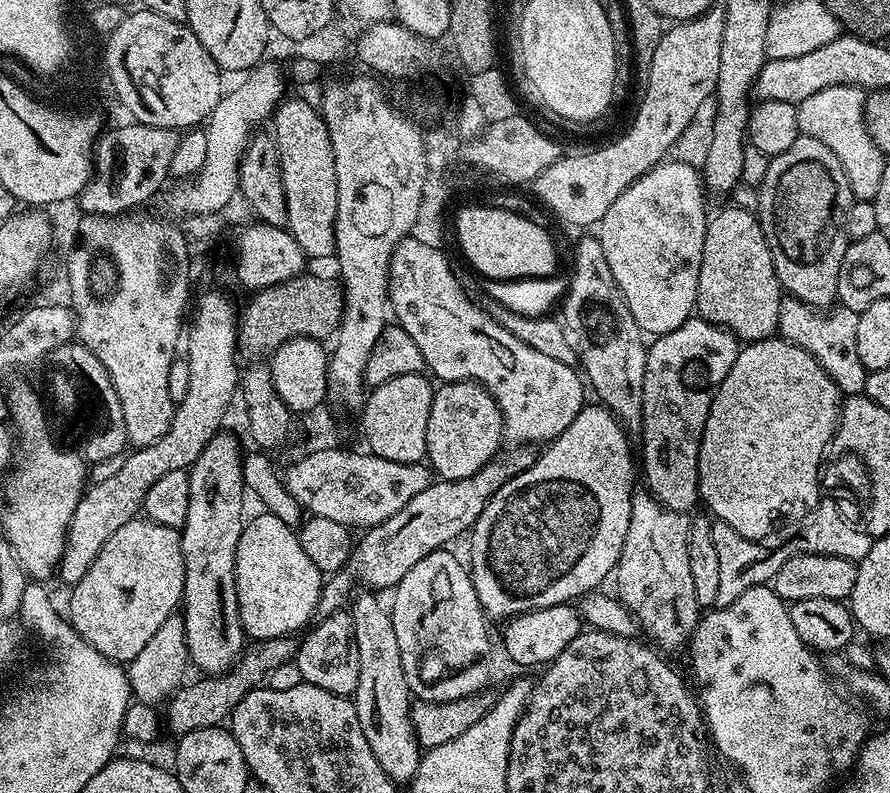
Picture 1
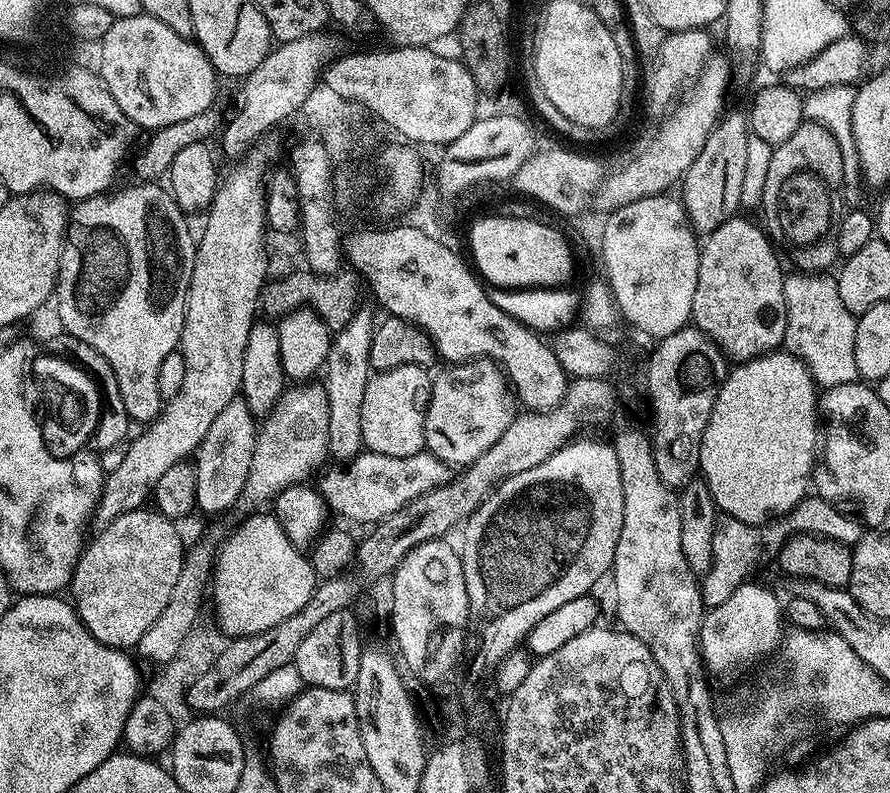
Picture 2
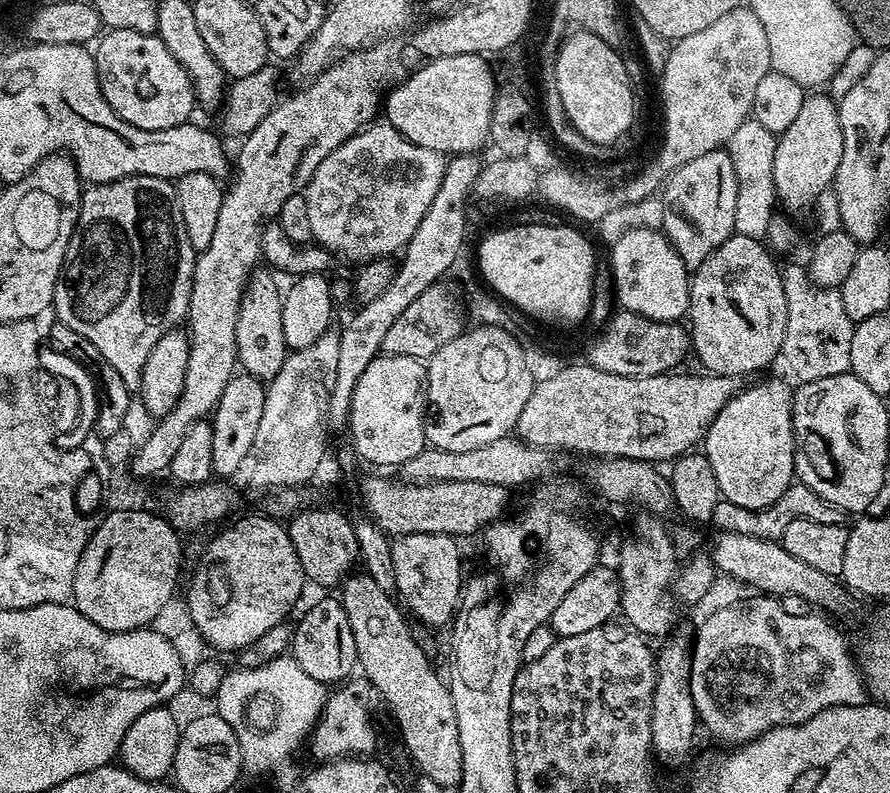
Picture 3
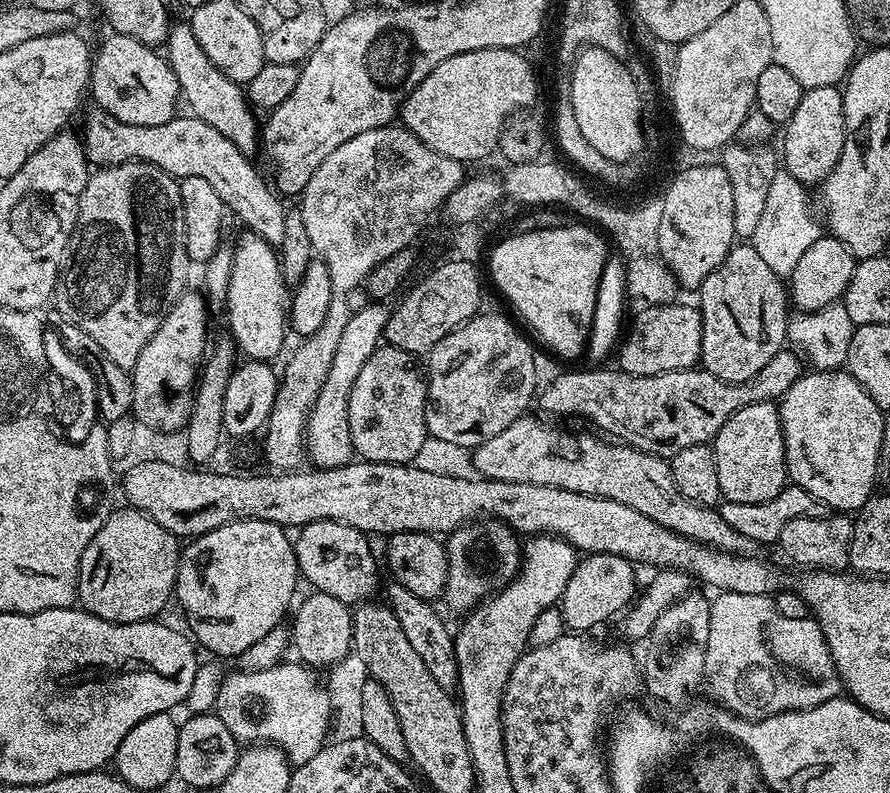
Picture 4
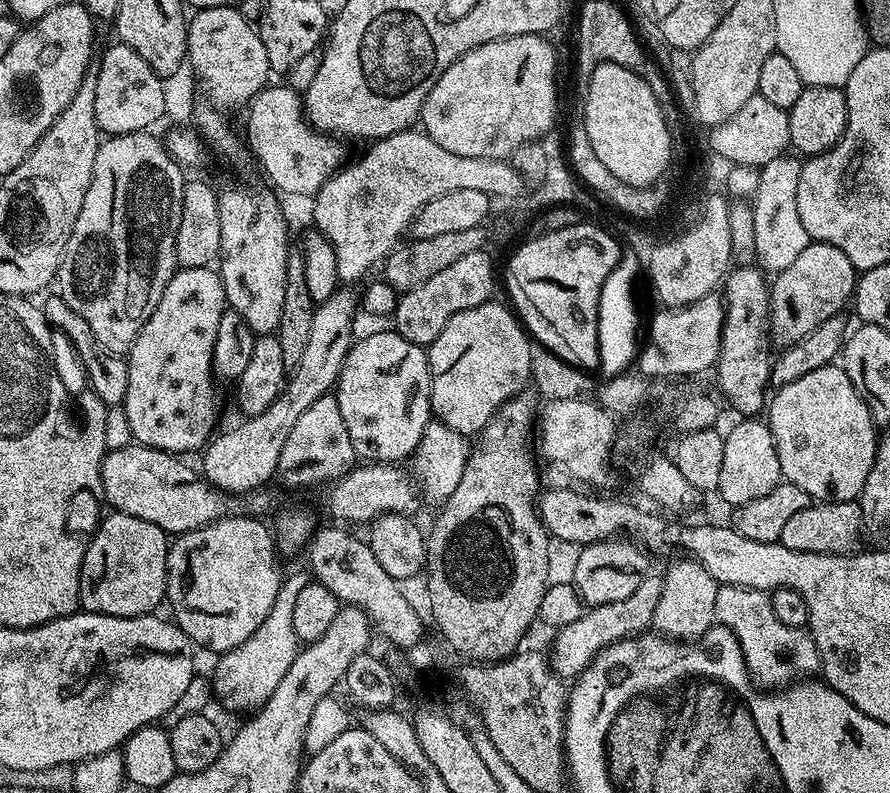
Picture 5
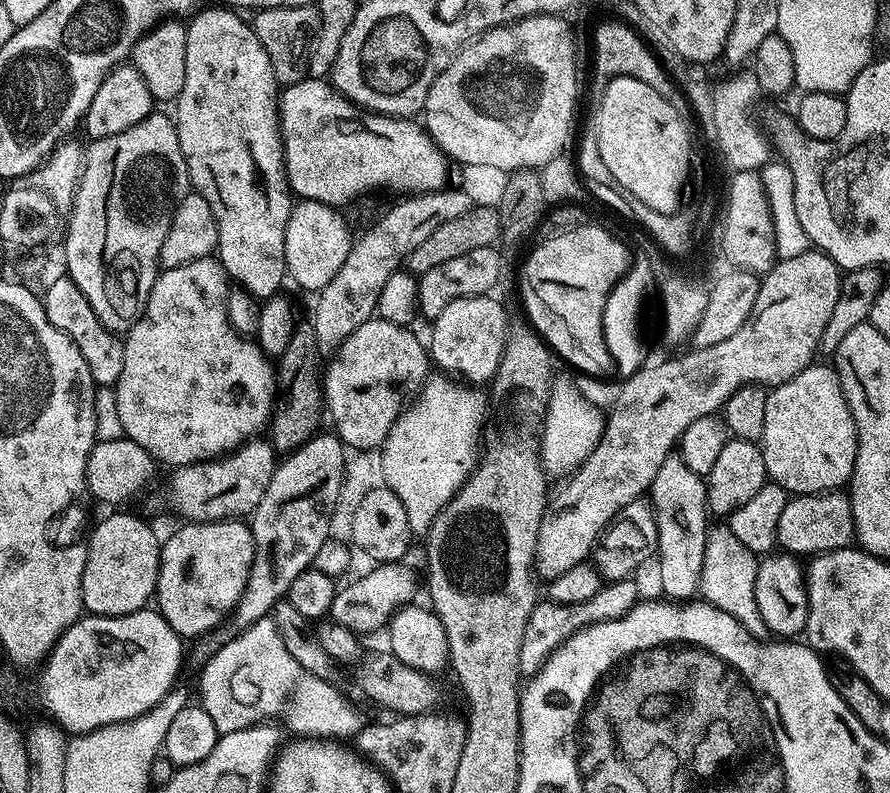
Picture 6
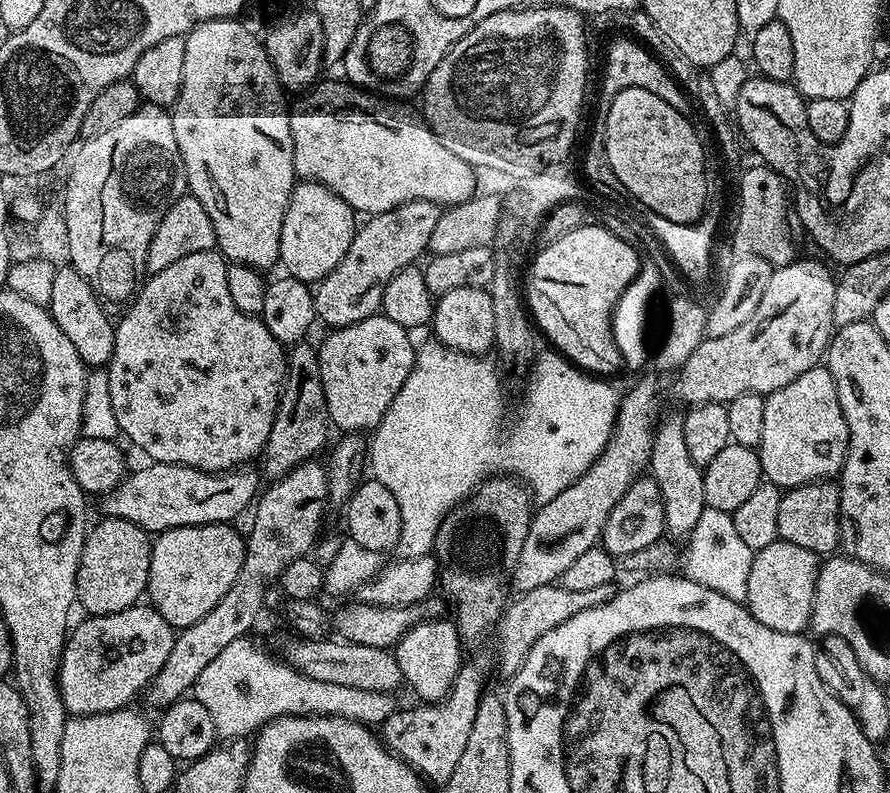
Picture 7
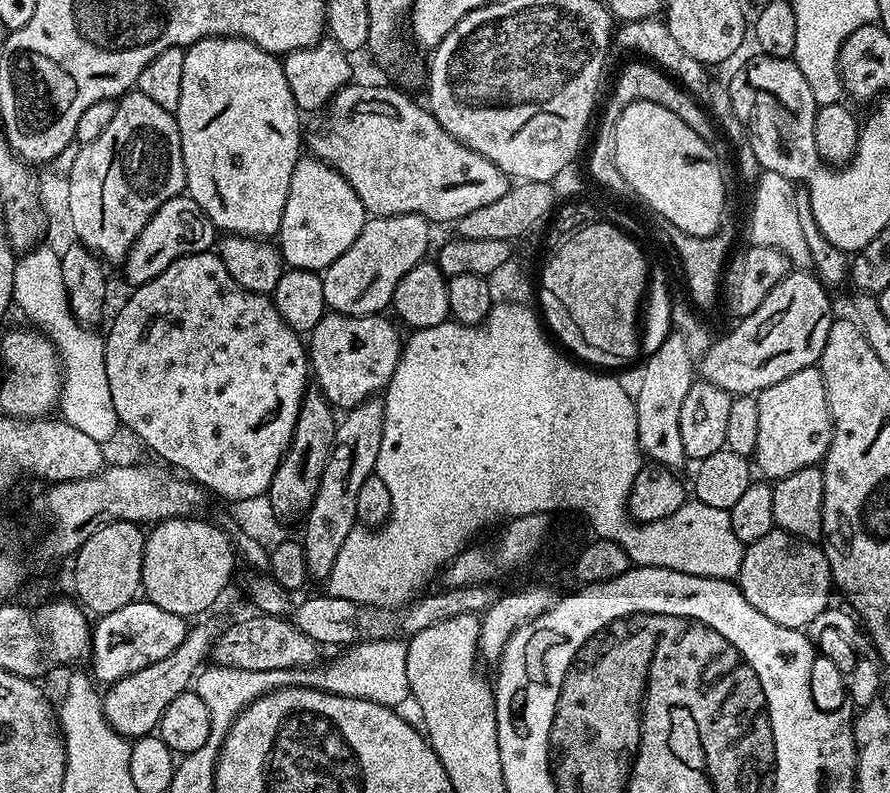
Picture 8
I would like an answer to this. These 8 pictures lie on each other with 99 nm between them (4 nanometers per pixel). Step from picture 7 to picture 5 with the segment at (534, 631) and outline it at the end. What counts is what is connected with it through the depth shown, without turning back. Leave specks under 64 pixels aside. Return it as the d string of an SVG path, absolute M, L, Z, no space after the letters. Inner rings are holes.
M650 574L638 586L638 590L630 594L630 598L622 598L622 602L593 604L584 611L582 618L570 622L570 626L559 628L553 635L556 637L552 640L552 652L550 651L553 672L561 678L575 678L606 646L627 640L630 636L641 635L649 627L654 606L660 600L660 581L659 575Z

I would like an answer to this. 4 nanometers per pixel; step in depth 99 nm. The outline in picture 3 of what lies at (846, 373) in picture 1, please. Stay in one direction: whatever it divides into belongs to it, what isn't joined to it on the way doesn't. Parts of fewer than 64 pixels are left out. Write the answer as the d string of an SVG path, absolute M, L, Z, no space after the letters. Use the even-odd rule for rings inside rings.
M800 263L783 265L782 290L786 290L786 334L780 351L797 381L805 384L849 371L854 322L842 306L839 288L817 288L808 279L807 267Z

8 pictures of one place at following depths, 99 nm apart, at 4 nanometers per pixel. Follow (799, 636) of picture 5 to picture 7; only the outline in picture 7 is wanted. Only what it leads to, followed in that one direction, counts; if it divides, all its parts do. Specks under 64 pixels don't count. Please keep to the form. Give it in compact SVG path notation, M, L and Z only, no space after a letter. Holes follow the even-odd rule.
M705 507L698 526L694 526L694 530L686 537L686 544L688 553L684 556L683 571L688 579L702 586L710 586L710 590L718 590L718 594L731 600L747 601L746 586L750 582L754 549L742 542L730 512Z

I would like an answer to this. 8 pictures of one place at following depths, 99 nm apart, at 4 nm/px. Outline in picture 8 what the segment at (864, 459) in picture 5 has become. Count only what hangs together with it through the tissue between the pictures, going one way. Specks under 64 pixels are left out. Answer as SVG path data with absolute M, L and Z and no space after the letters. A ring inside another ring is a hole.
M813 366L806 370L798 370L798 374L790 374L790 378L782 378L782 382L774 382L772 386L766 386L756 396L758 402L758 446L756 447L756 455L754 457L754 464L757 469L760 468L765 472L769 481L775 482L781 480L783 476L794 474L794 470L802 470L803 468L810 468L819 465L825 454L828 452L828 447L832 441L832 415L828 409L828 399L826 398L826 386L824 379L820 373L819 367Z

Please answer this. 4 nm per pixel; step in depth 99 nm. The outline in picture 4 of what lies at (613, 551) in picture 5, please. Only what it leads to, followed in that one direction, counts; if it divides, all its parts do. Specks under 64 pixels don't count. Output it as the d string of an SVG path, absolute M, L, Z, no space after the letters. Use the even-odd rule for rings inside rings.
M594 552L588 555L585 555L583 559L577 563L576 569L574 570L574 574L570 574L570 582L566 582L566 590L560 596L560 603L558 605L560 613L562 614L562 618L564 619L565 629L571 630L576 634L588 634L591 633L591 628L596 628L599 624L604 624L607 622L611 616L619 617L621 613L625 611L633 603L634 597L638 592L638 584L636 588L636 572L637 569L634 567L633 561L627 560L626 558L622 558L621 556L615 556L614 554L610 554L609 552Z

